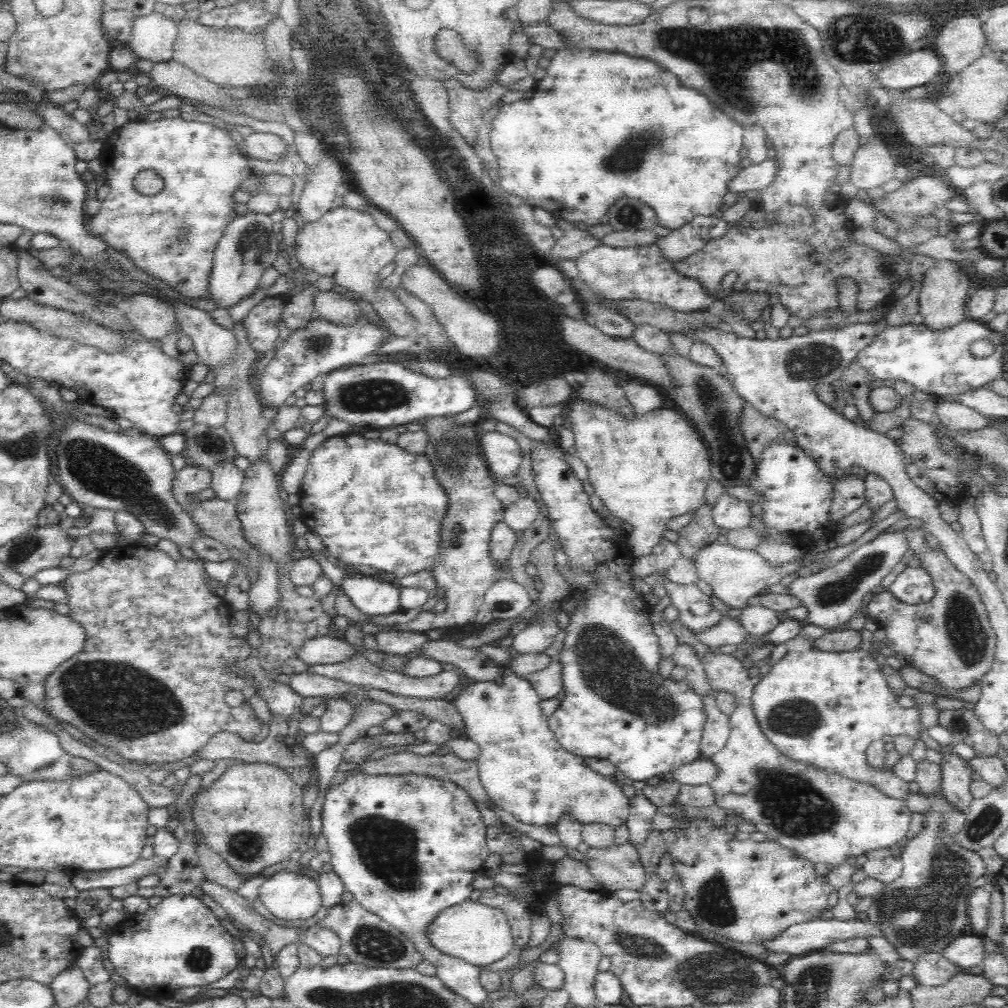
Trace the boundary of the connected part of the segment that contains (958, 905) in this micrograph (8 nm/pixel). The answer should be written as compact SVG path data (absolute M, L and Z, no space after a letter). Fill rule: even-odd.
M941 790L934 794L924 795L928 797L929 810L920 813L924 815L922 830L917 836L905 842L906 846L900 859L901 876L891 884L884 886L884 889L875 895L874 902L867 910L867 918L881 926L881 936L892 944L900 959L906 959L911 963L926 952L942 953L954 938L958 938L963 930L969 928L967 901L974 893L974 881L986 874L985 863L978 852L960 847L960 844L956 843L956 835L966 824L966 813L956 808Z

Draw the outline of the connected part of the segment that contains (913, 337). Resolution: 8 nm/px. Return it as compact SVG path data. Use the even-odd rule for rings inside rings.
M967 318L954 326L942 326L939 330L922 324L888 325L858 354L857 362L874 379L906 382L918 391L935 395L937 399L954 398L997 380L1004 375L1004 358L1005 339L1002 334L992 331L985 323ZM982 338L992 340L995 350L990 358L977 360L972 357L970 346Z

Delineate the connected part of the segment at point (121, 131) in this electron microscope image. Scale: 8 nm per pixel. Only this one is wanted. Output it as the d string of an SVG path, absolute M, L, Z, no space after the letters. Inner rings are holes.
M183 117L165 118L154 121L142 121L142 120L130 120L123 127L114 130L107 142L103 145L99 160L102 162L103 170L105 172L105 180L108 186L110 186L110 192L107 194L104 200L102 200L102 206L98 214L94 215L92 220L88 224L89 232L102 239L107 246L124 254L128 260L132 260L132 264L136 268L140 268L142 272L146 272L158 280L164 282L166 288L177 292L184 298L208 298L209 296L209 280L213 269L214 252L218 240L226 230L226 226L230 224L230 220L234 218L234 199L232 199L232 192L238 190L238 186L241 182L244 182L248 177L253 174L253 170L248 165L248 157L241 151L240 144L232 140L226 131L229 129L222 129L214 126L212 123L200 122L196 120L186 120ZM143 170L154 170L158 173L158 176L162 178L163 187L158 194L154 196L144 196L140 194L135 188L132 182L138 172Z

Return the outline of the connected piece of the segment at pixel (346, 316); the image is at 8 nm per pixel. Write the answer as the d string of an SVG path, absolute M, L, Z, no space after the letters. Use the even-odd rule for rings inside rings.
M333 289L318 291L312 298L312 310L317 316L334 324L356 322L360 312L358 305Z

